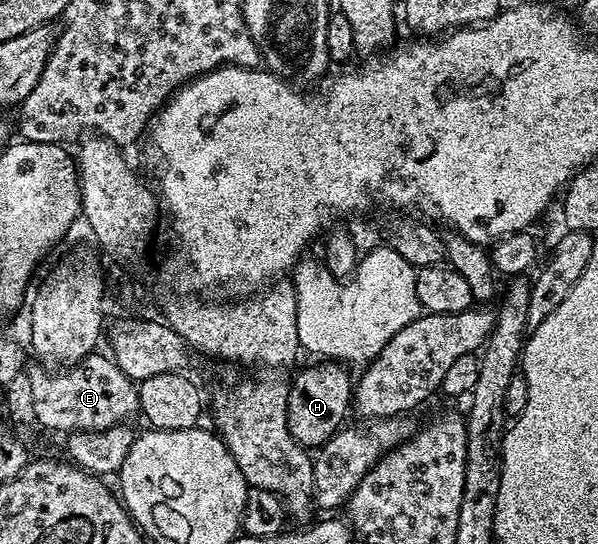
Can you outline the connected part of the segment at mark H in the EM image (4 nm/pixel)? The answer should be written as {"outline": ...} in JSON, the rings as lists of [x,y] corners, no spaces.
{"outline":[[[323,360],[320,366],[307,366],[292,382],[287,391],[287,423],[298,446],[320,448],[347,421],[347,410],[353,406],[353,378],[346,374],[338,361]]]}

